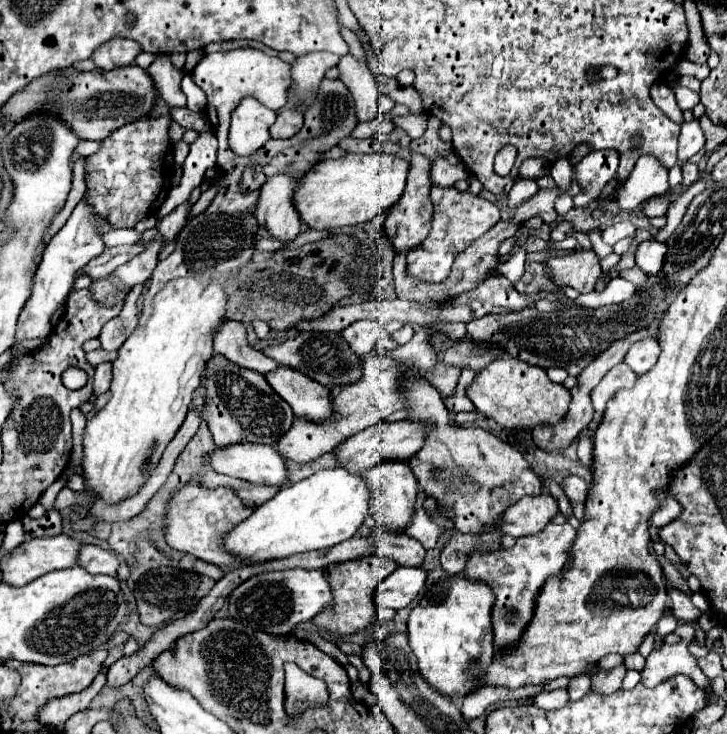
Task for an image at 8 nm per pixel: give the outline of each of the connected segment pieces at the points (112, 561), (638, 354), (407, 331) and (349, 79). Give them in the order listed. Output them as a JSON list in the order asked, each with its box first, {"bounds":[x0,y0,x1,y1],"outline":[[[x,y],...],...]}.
[{"bounds":[78,545,118,575],"outline":[[[86,545],[80,549],[80,561],[78,565],[86,569],[88,573],[102,573],[102,575],[116,575],[118,571],[118,559],[116,553],[104,551],[96,545]]]},{"bounds":[624,337,660,375],"outline":[[[646,337],[642,341],[636,341],[630,345],[624,363],[636,373],[636,375],[644,375],[648,369],[652,369],[652,365],[656,363],[660,353],[658,341],[656,337]]]},{"bounds":[392,325,414,346],"outline":[[[405,325],[400,330],[397,330],[392,334],[392,338],[397,342],[399,346],[403,346],[408,343],[414,335],[414,330],[411,325]]]},{"bounds":[338,53,378,121],"outline":[[[348,53],[340,57],[338,71],[340,71],[340,81],[348,87],[348,91],[354,97],[358,121],[372,121],[378,115],[378,107],[376,107],[378,89],[376,89],[376,79],[370,73],[370,69],[366,69],[364,63],[356,61]]]}]

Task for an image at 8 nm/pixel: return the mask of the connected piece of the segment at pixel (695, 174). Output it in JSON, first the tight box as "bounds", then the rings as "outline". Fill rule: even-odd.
{"bounds":[682,163,700,187],"outline":[[[686,163],[684,165],[684,181],[682,181],[682,187],[684,185],[694,185],[698,179],[700,179],[699,166],[694,163]]]}

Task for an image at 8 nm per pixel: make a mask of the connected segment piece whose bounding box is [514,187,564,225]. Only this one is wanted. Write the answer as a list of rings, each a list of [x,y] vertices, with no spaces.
[[[552,187],[552,189],[540,189],[530,201],[522,203],[514,215],[516,223],[524,223],[530,217],[542,217],[542,221],[546,225],[554,223],[558,219],[558,213],[554,209],[554,201],[556,197],[560,197],[564,193],[564,189],[560,187]]]

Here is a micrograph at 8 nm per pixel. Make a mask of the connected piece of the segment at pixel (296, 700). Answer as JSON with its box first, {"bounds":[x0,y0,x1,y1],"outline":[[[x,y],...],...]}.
{"bounds":[284,663,328,713],"outline":[[[296,663],[284,665],[286,671],[286,697],[288,697],[288,713],[300,713],[304,705],[312,705],[312,701],[328,701],[328,689],[324,681],[310,677]]]}

